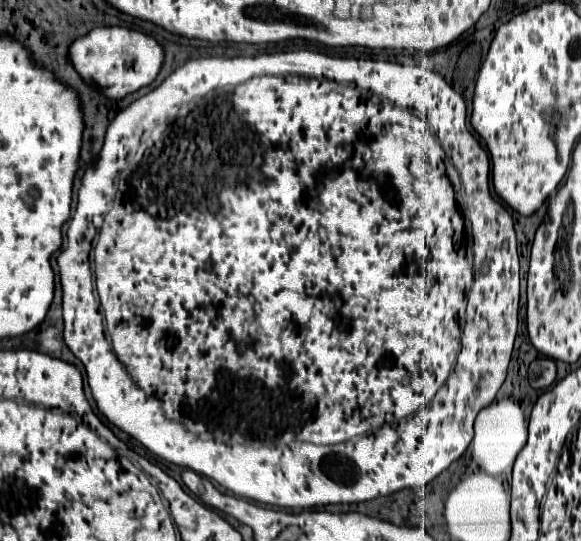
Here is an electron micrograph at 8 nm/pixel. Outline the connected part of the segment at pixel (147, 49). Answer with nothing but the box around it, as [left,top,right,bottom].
[68,27,164,99]

